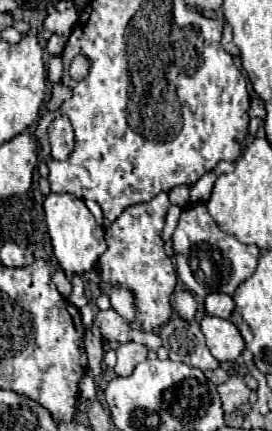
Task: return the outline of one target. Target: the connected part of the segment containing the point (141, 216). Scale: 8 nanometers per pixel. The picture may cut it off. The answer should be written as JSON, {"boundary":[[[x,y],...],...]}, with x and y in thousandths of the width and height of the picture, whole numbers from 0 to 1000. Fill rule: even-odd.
{"boundary":[[[585,448],[563,466],[482,476],[445,494],[445,503],[408,517],[386,541],[393,582],[364,601],[364,629],[386,657],[438,661],[445,671],[474,671],[496,689],[504,735],[496,749],[526,759],[526,768],[570,768],[607,754],[629,731],[629,684],[651,661],[651,633],[599,578],[592,536],[607,527],[607,499],[621,485],[614,448]]]}

